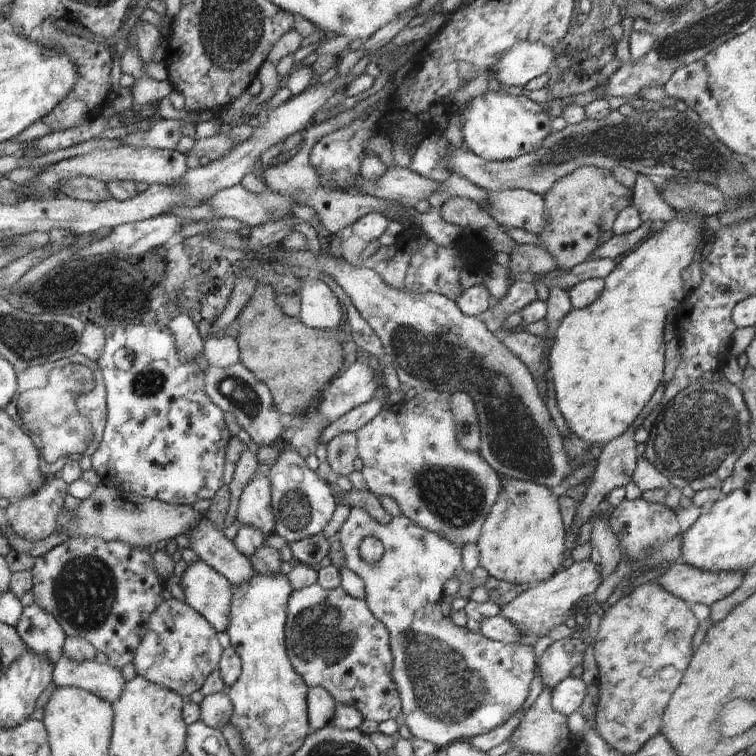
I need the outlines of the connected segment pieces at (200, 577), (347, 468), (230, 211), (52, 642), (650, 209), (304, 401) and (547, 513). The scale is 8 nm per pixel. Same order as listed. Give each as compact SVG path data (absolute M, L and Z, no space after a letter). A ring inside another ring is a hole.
M204 561L188 565L181 577L185 601L201 614L216 632L226 632L231 617L233 586Z
M341 433L327 446L327 462L331 468L331 474L339 477L350 476L350 473L354 471L353 464L358 457L355 433Z
M241 184L221 190L212 198L209 198L206 203L201 203L200 205L203 204L207 204L212 208L214 218L236 218L236 220L240 220L250 227L263 224L269 220L280 220L286 216L286 214L292 214L290 212L292 205L299 205L295 199L272 192L268 189L259 196L255 196L245 190Z
M36 604L24 607L17 629L28 650L39 657L55 665L63 656L63 644L67 636L54 616L42 607Z
M637 174L633 191L633 205L641 212L643 223L664 224L675 217L675 210L657 192L656 178Z
M258 285L255 288L252 298L237 318L237 324L239 335L236 342L239 346L239 362L270 389L279 414L300 415L306 408L312 406L314 398L320 392L324 393L334 376L342 372L344 350L342 343L332 335L331 329L313 329L306 326L300 318L292 318L284 314L270 286Z
M502 478L499 497L485 518L477 546L479 564L498 580L515 585L548 580L561 569L567 549L557 496L535 482Z

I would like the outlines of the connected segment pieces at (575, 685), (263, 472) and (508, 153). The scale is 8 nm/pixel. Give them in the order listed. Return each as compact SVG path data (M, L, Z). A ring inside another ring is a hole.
M566 677L551 692L551 705L556 712L570 715L580 710L580 705L586 698L587 684L578 677Z
M259 466L254 477L244 488L237 507L237 520L263 534L265 544L275 534L275 518L271 507L271 486L268 467Z
M488 92L484 96L478 96L470 102L470 104L466 105L464 110L458 110L462 113L462 134L464 134L464 146L466 149L472 151L476 156L482 157L484 160L487 161L507 161L510 159L515 159L516 157L521 157L522 155L528 154L533 150L537 150L537 148L542 144L542 141L552 133L550 129L552 117L548 115L546 111L544 111L543 107L534 102L532 99L529 99L525 94L524 95L516 95L512 96L508 93L504 92Z

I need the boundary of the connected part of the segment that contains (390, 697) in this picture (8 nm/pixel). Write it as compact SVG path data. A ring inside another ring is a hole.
M317 582L293 590L287 602L285 626L286 652L293 669L304 679L308 688L324 687L336 703L353 706L364 719L384 722L401 713L401 698L392 680L393 654L388 629L370 612L365 599L349 595L341 586L325 589Z

